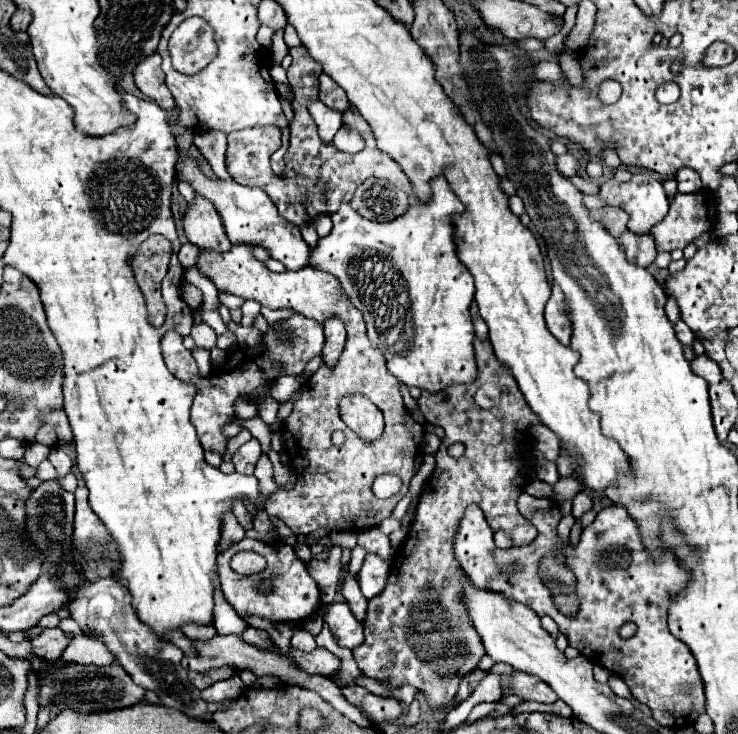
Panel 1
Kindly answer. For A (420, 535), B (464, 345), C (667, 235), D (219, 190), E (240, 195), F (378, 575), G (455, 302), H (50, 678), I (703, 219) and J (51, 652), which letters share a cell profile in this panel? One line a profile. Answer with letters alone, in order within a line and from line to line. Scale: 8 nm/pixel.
A
B G
C I
D E
F
H
J

